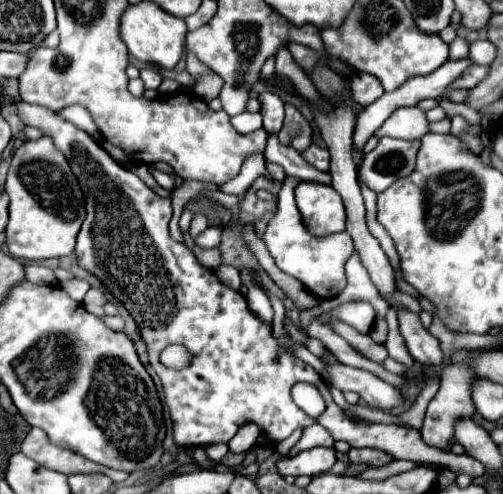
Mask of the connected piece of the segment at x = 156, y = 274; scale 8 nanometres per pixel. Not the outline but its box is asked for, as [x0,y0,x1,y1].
[16,101,484,475]

